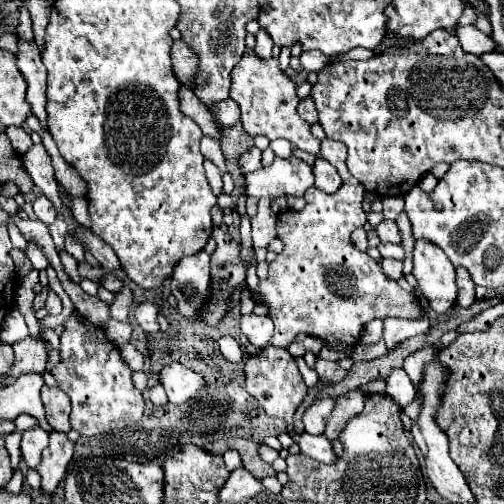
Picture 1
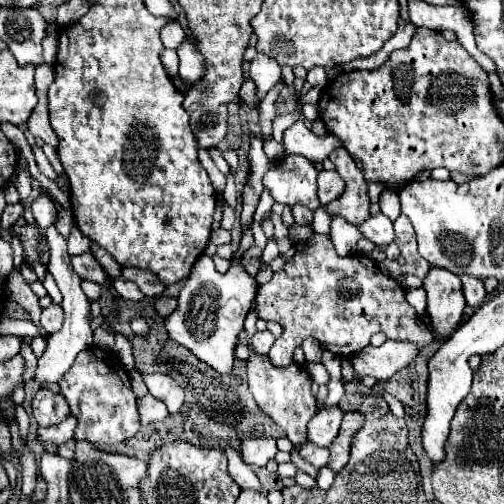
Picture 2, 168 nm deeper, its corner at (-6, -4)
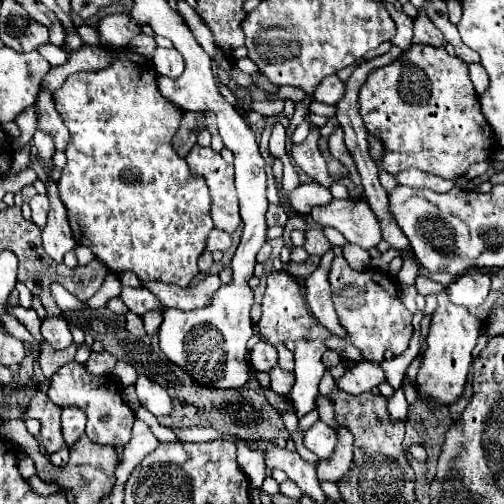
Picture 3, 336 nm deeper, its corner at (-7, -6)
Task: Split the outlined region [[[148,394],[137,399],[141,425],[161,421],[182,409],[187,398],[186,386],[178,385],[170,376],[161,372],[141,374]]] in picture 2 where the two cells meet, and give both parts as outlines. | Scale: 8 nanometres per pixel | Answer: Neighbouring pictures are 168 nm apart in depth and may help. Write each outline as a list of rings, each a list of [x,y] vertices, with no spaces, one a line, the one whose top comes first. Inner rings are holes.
[[[161,372],[141,374],[146,384],[148,393],[151,397],[157,398],[166,405],[169,415],[176,414],[182,409],[182,405],[187,398],[187,392],[184,395],[186,386],[178,385],[170,376]]]
[[[150,393],[143,398],[137,399],[137,407],[141,425],[161,421],[169,416],[166,405],[163,405],[162,401],[159,401],[157,398],[151,397]]]

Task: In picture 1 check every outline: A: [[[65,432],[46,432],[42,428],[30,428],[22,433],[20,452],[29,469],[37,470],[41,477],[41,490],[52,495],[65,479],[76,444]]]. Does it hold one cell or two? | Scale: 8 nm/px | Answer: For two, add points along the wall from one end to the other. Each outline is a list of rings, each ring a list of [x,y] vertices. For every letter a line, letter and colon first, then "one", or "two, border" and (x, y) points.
A: two, border (49, 434), (48, 442), (41, 450), (40, 460), (35, 468)

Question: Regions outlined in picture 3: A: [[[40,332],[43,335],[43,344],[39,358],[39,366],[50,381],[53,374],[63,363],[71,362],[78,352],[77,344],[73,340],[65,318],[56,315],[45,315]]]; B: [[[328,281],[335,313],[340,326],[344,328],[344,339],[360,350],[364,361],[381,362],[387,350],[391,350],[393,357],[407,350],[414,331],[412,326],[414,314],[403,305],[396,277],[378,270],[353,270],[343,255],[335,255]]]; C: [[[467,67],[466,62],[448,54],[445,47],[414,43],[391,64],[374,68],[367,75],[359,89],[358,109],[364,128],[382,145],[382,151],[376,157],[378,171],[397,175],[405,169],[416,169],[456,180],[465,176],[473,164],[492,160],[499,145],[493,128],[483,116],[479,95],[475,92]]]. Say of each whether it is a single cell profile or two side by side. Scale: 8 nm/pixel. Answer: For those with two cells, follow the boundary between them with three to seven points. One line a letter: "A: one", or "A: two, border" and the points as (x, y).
A: two, border (43, 339), (54, 349), (63, 349), (73, 342)
B: one
C: one

